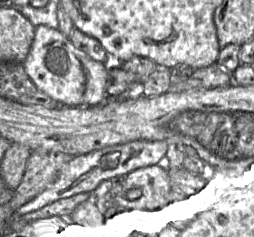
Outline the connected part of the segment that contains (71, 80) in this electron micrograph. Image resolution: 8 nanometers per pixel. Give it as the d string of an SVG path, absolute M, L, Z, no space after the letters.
M35 27L30 51L23 62L24 70L43 93L66 107L92 107L106 98L107 66L77 49L58 29Z

